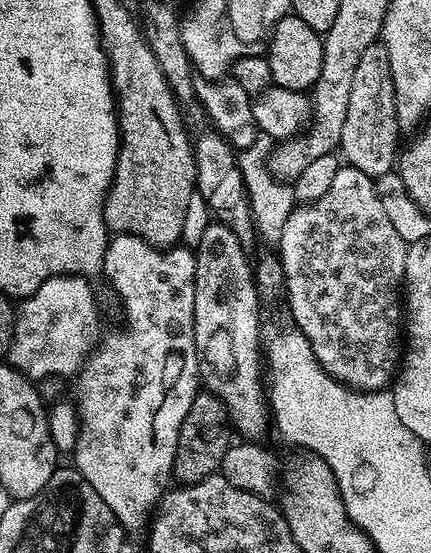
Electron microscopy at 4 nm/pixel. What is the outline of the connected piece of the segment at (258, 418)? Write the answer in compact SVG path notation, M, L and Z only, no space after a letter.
M215 223L216 225L208 225L200 233L200 242L194 245L194 252L196 254L196 278L194 279L194 335L196 336L196 350L200 356L200 375L202 378L202 385L209 393L213 393L215 397L219 397L228 408L228 419L231 428L237 434L241 433L241 438L244 439L260 439L267 429L270 429L270 410L266 400L266 381L262 376L262 337L260 341L260 304L262 298L256 292L256 279L254 276L254 267L250 262L250 257L246 254L246 246L238 239L238 235L234 235L234 231L230 231L230 227L223 223Z

